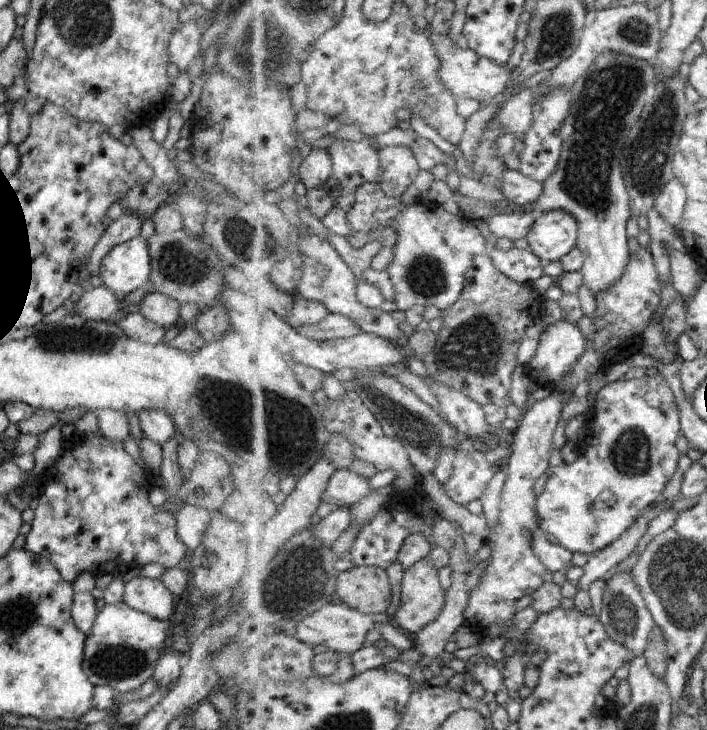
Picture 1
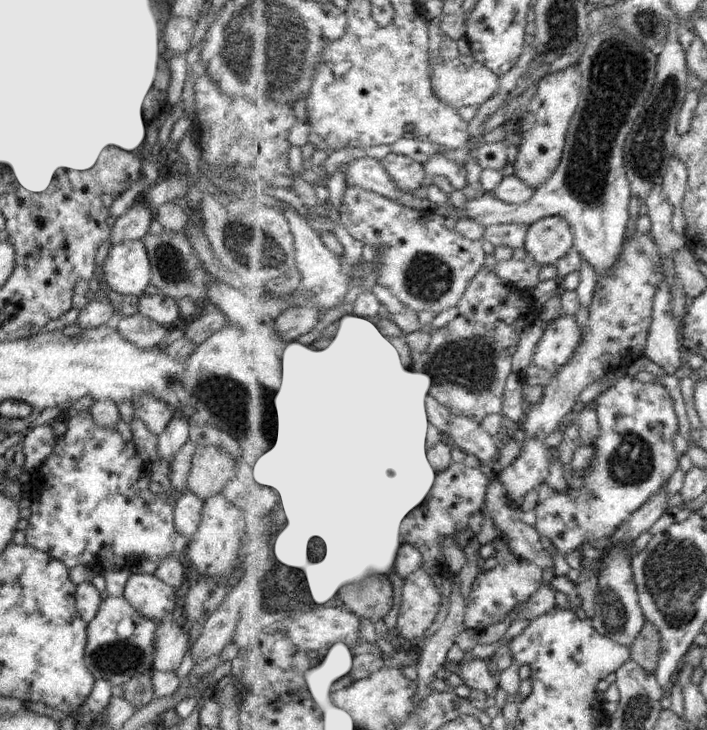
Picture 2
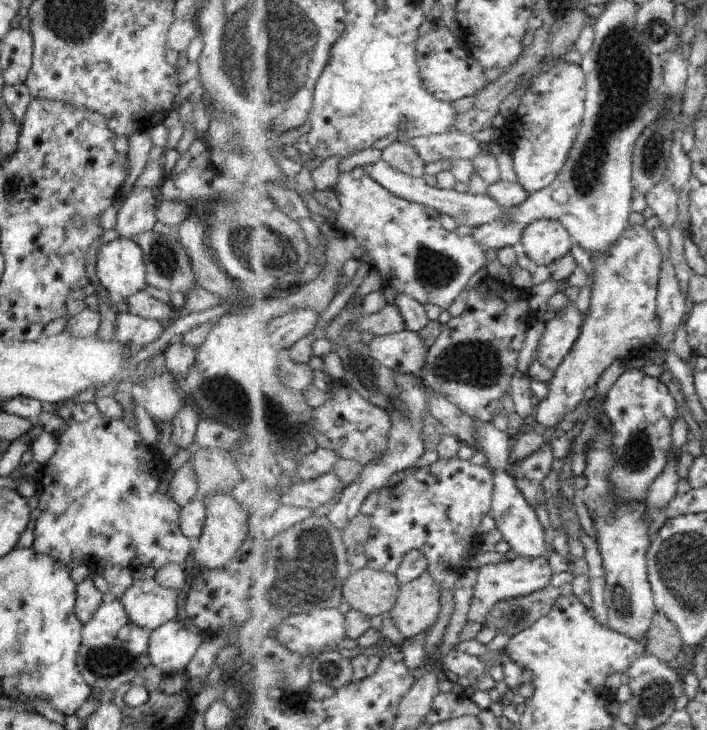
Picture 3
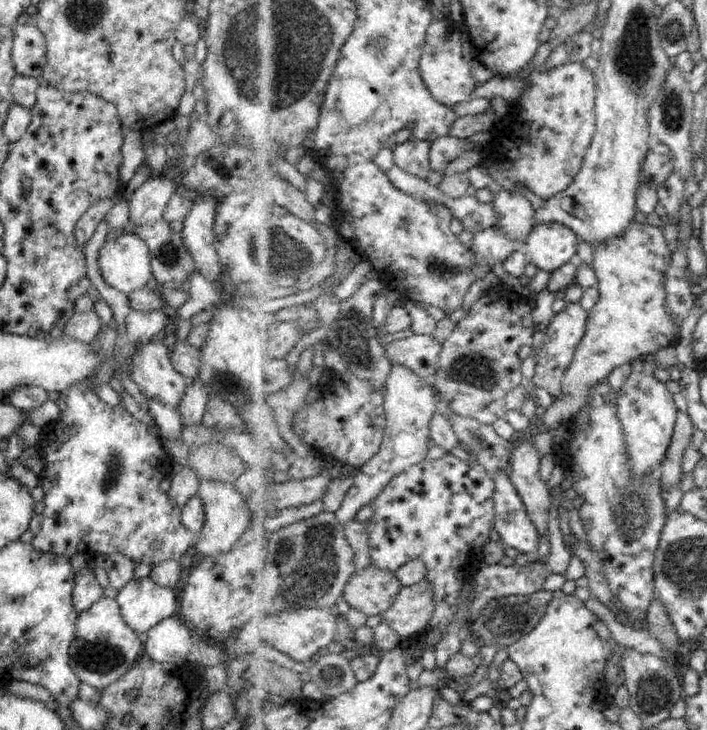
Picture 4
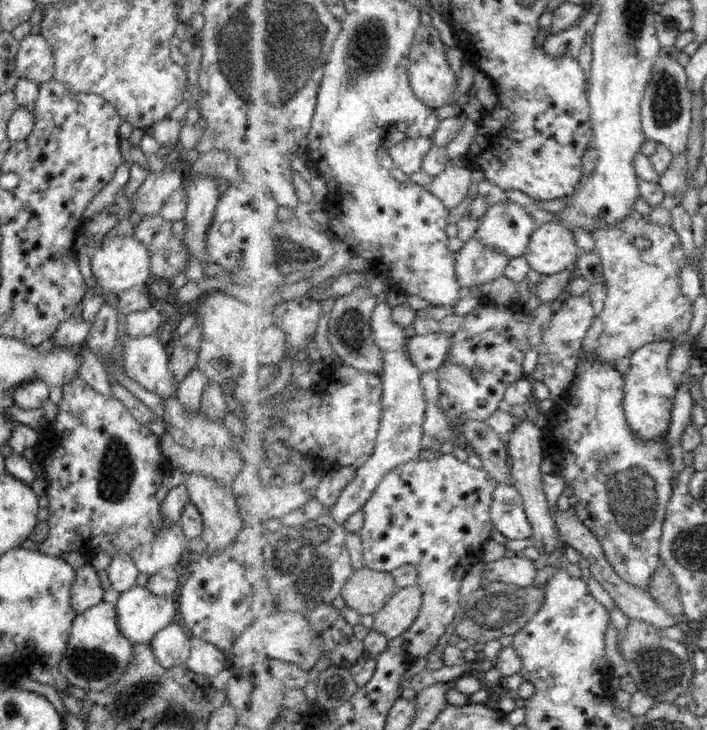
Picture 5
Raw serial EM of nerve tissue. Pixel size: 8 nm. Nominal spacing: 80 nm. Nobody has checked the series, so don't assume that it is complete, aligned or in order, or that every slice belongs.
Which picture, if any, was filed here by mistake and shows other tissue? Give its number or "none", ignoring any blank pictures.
none

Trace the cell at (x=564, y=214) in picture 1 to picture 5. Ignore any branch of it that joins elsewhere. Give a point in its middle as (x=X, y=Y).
(x=553, y=250)

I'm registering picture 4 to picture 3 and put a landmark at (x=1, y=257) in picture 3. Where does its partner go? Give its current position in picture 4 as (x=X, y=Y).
(x=6, y=252)

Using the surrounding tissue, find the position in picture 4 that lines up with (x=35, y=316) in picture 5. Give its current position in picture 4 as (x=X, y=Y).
(x=39, y=314)

